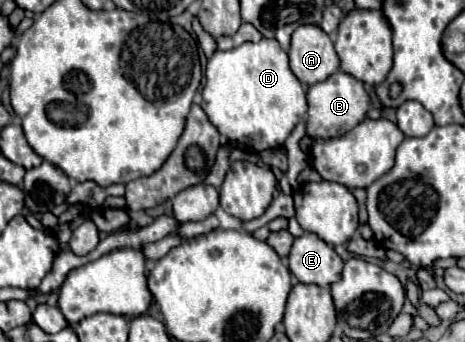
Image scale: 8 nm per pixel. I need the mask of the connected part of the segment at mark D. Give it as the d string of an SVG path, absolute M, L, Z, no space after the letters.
M261 38L259 42L245 42L239 48L233 50L217 50L205 70L207 82L203 88L203 102L201 108L209 114L209 120L219 130L221 136L225 136L233 146L239 146L249 152L261 152L267 148L281 148L287 136L293 132L293 128L305 118L307 100L305 90L297 76L289 68L287 52L281 50L277 40Z

